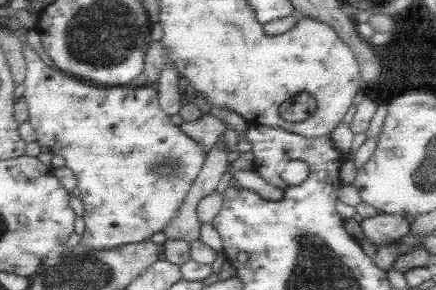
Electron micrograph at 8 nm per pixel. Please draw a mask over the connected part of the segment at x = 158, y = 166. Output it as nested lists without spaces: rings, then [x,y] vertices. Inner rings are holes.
[[[22,42],[21,51],[25,62],[25,77],[21,82],[22,86],[24,86],[24,93],[21,98],[24,99],[24,105],[26,105],[26,111],[28,111],[27,121],[34,131],[35,141],[42,149],[48,150],[52,154],[60,154],[64,159],[64,166],[69,168],[76,178],[78,196],[83,204],[82,217],[84,221],[84,232],[80,235],[79,244],[95,251],[106,250],[124,244],[147,241],[154,233],[161,232],[166,223],[175,215],[180,203],[186,196],[187,190],[202,166],[205,153],[199,147],[199,144],[188,138],[178,128],[178,125],[174,125],[170,121],[170,117],[160,110],[153,86],[95,86],[45,65],[40,60],[40,57],[26,45],[26,42]]]

